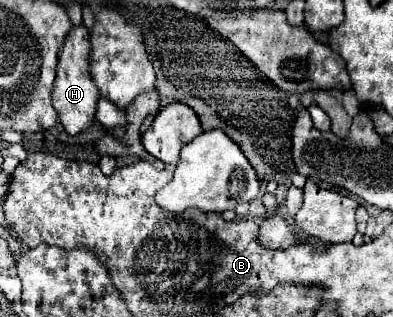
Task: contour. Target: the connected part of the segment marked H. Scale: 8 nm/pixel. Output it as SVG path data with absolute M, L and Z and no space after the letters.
M84 24L72 26L72 30L68 32L68 38L64 40L64 46L60 46L56 82L54 82L54 92L52 92L52 106L60 114L60 122L68 134L72 136L78 134L94 120L98 98L100 98L98 88L88 74L88 30Z

